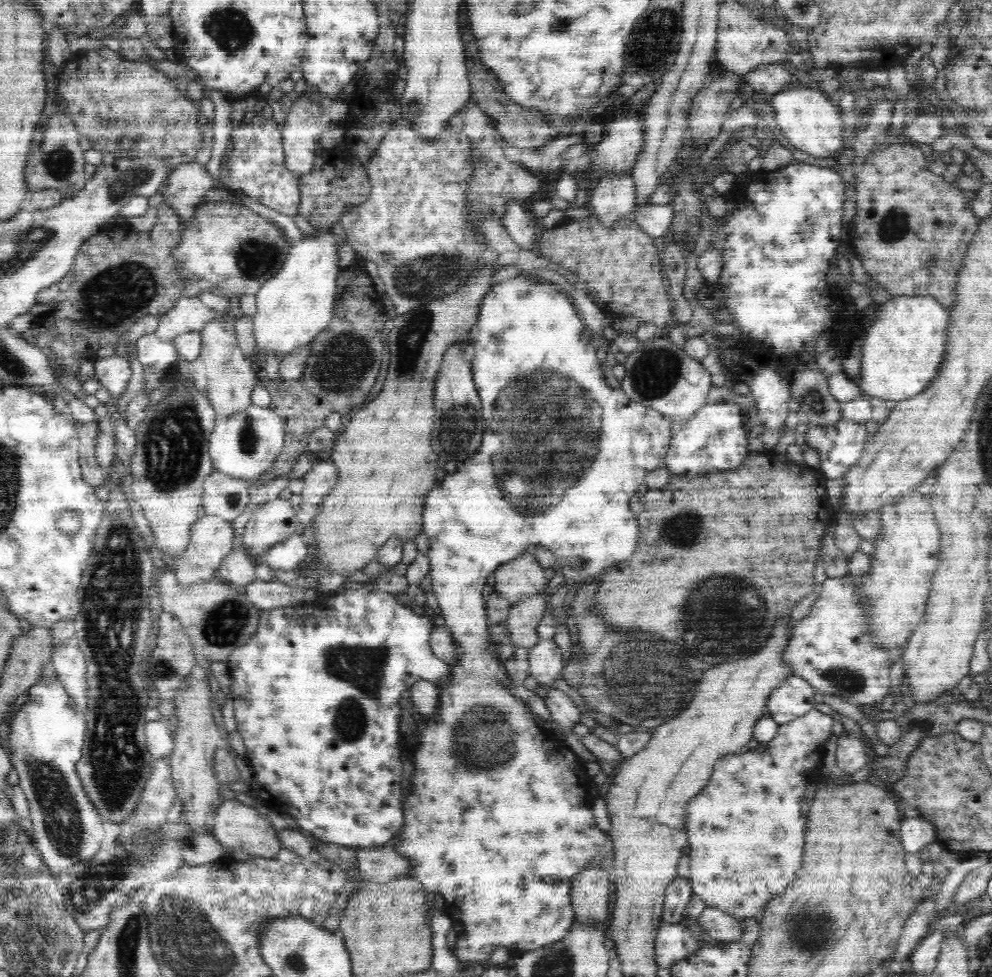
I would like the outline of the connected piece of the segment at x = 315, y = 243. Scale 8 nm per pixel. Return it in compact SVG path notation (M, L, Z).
M324 229L317 230L315 232L316 234L310 234L310 236L306 236L304 240L300 240L300 242L295 242L292 245L292 248L290 248L290 252L288 252L288 256L284 259L284 264L282 265L282 268L266 283L263 284L262 288L255 294L256 296L256 313L251 318L253 320L253 329L256 339L256 346L257 348L260 348L260 350L264 350L264 352L260 352L257 354L258 356L258 363L257 368L258 372L262 368L264 364L264 360L266 360L266 357L270 352L277 352L278 354L282 354L283 356L286 356L290 354L290 350L292 348L298 348L298 346L306 346L309 344L309 342L315 338L316 335L319 334L319 332L322 332L329 324L330 321L333 318L334 314L334 302L336 302L336 288L338 286L337 280L339 276L340 267L338 267L338 257L339 257L339 249L341 248L341 242L344 242L344 240L338 240L338 236L335 236L332 233L332 230L326 231Z

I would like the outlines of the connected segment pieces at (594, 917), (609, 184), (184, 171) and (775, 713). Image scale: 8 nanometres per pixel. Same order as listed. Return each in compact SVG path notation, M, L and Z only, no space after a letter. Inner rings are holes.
M588 868L571 880L571 905L575 922L602 926L608 920L611 874L601 868Z
M631 176L602 178L590 196L591 214L609 229L617 220L629 217L636 206L636 184Z
M195 161L172 171L167 185L161 204L167 204L176 216L188 222L204 202L204 194L215 188L215 181L205 166Z
M790 674L771 692L765 714L779 726L789 724L814 709L815 693L815 688L807 680Z

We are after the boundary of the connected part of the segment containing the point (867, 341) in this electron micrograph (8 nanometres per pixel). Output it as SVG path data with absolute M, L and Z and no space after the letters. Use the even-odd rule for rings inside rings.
M896 296L884 301L884 316L864 337L858 384L869 396L903 401L926 390L939 374L946 356L951 317L948 308L929 296Z

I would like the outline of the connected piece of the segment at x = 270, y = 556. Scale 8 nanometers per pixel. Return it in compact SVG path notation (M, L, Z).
M294 532L286 540L272 545L263 552L259 563L268 565L273 570L292 570L309 554L310 540L302 533Z

